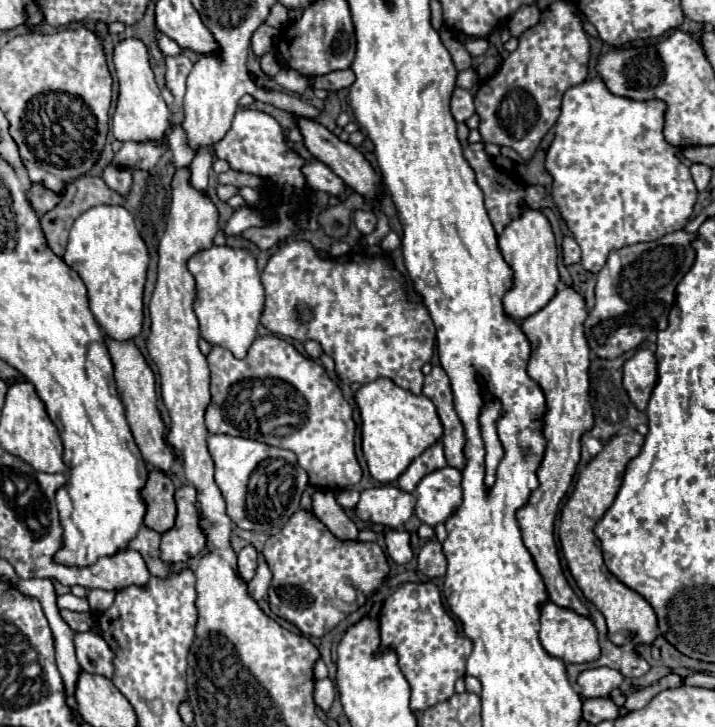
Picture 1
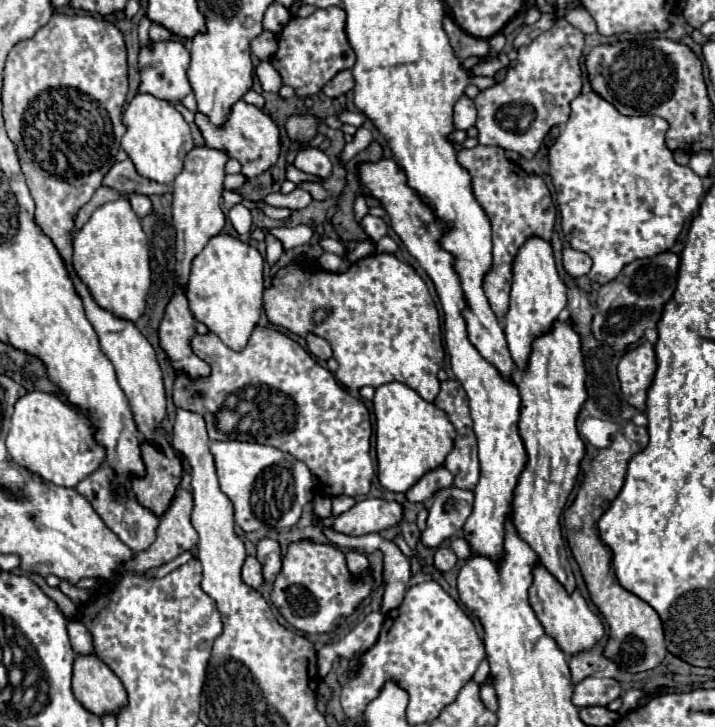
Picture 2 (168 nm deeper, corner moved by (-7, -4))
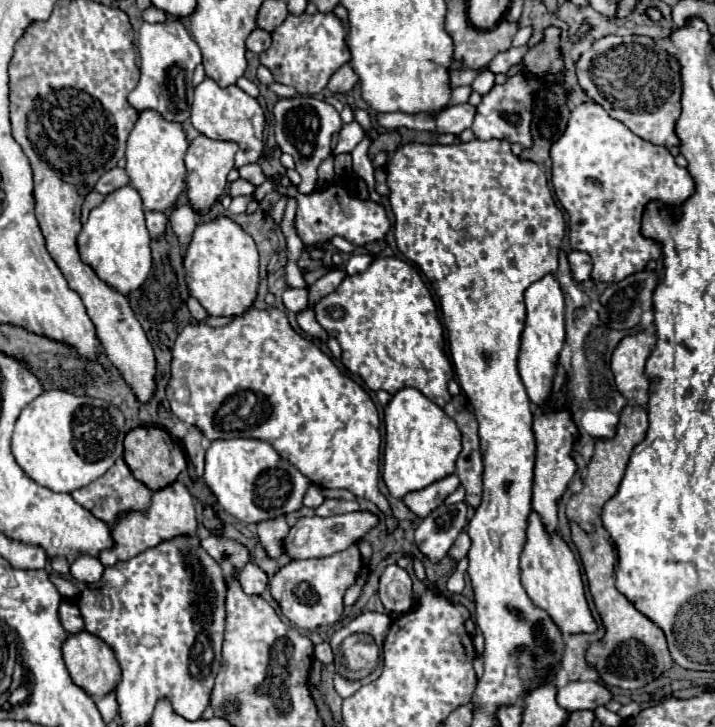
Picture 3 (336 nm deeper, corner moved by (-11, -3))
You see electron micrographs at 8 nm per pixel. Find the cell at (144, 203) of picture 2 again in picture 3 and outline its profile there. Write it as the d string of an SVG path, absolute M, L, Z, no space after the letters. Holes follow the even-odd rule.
M145 211L145 219L147 219L147 229L151 233L151 239L155 239L155 241L163 239L165 229L167 229L167 217L163 213Z

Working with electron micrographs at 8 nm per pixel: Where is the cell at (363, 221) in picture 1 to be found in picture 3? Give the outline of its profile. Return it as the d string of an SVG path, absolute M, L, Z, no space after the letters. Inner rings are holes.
M343 181L327 183L323 189L315 189L309 195L301 195L295 189L289 189L289 191L283 189L283 191L297 197L297 211L295 211L293 227L307 249L325 247L335 235L361 247L373 241L381 241L385 233L389 231L389 219L387 219L383 205L371 199L363 201L359 197L349 195L349 191L343 189Z

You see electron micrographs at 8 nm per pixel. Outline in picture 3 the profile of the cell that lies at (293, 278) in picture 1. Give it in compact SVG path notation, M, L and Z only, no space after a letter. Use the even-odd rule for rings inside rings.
M395 257L373 259L367 271L359 275L347 275L333 293L323 297L315 305L315 315L319 325L339 341L345 369L353 375L359 375L369 389L383 389L393 395L403 387L415 387L439 407L445 407L451 401L447 385L453 379L453 367L445 353L443 327L439 323L437 307L429 289L421 281L421 275L409 263Z

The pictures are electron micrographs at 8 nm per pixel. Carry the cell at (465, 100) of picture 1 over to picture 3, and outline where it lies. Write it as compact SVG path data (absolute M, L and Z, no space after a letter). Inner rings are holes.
M469 103L449 107L449 109L439 113L435 133L453 133L453 135L457 135L463 129L471 127L473 117L475 117L475 107L469 105Z

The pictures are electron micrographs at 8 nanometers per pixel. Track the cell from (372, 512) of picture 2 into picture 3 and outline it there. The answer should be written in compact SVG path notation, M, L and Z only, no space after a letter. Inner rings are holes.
M357 511L357 513L345 513L345 515L333 515L333 517L301 517L289 531L289 535L283 539L285 553L299 561L299 559L319 559L327 557L339 551L345 551L349 545L353 545L357 539L367 535L371 527L375 527L379 521L379 515L369 511Z

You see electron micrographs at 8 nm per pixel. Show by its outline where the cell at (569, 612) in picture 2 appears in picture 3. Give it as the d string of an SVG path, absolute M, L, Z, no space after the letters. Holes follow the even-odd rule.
M531 511L529 513L529 527L527 527L527 545L521 553L521 583L531 597L531 601L545 609L551 619L557 623L557 627L563 631L563 635L573 633L593 633L597 629L597 623L591 617L585 589L581 581L581 571L575 561L575 555L563 541L559 533L549 533L543 525L541 517Z

